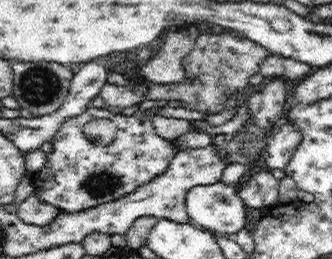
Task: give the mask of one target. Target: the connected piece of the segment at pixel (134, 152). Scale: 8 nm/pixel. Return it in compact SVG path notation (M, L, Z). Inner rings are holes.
M92 106L83 114L66 121L52 137L51 143L52 152L47 153L46 163L36 175L31 175L31 181L36 198L66 213L88 210L89 207L126 197L140 185L152 181L157 174L164 173L169 161L178 152L172 142L158 136L144 112L128 116ZM99 118L108 118L116 125L116 139L110 144L94 145L83 133L84 125Z

